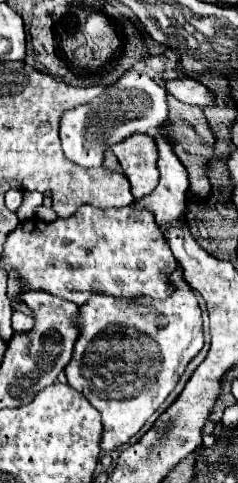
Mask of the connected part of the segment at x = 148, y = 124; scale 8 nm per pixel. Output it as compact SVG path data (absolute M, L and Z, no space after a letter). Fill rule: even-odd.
M134 69L126 71L114 85L110 85L100 97L90 103L78 105L66 111L60 119L60 139L64 155L82 167L100 167L104 161L104 151L110 145L116 145L122 137L130 137L136 133L154 135L168 121L168 99L166 89L160 87L148 75L142 75ZM146 89L154 93L152 99L146 101Z

